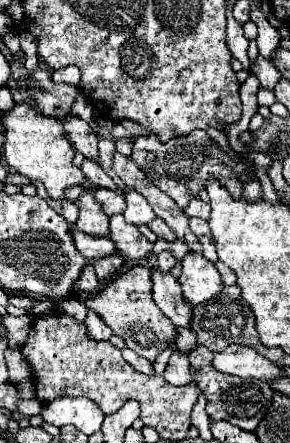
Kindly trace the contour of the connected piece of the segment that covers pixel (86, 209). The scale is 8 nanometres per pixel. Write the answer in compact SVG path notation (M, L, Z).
M86 188L78 200L74 200L80 208L78 222L74 224L80 232L92 236L108 236L108 216L104 214L102 206L96 202L90 188Z

